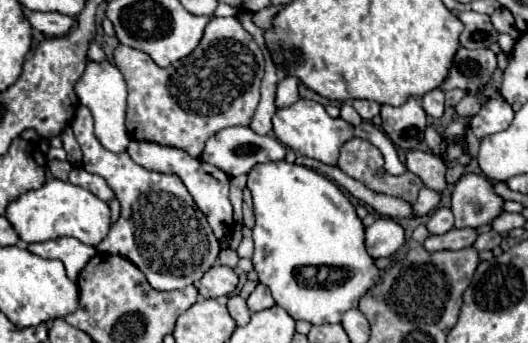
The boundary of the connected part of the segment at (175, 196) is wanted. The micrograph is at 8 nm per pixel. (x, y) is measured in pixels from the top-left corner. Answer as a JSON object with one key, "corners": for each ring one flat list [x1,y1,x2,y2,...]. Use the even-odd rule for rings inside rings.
{"corners":[[78,106,72,130,84,154,84,170,102,176,122,206,120,218,112,224,110,234,100,242,98,252,128,258,144,272,150,286,156,290,178,290,196,284,216,262,220,242,212,234,206,216,198,210,182,180,176,174,162,174,138,166,128,152,114,154,106,150,94,136,94,120,86,106],[182,248,186,250,184,260,178,258]]}

